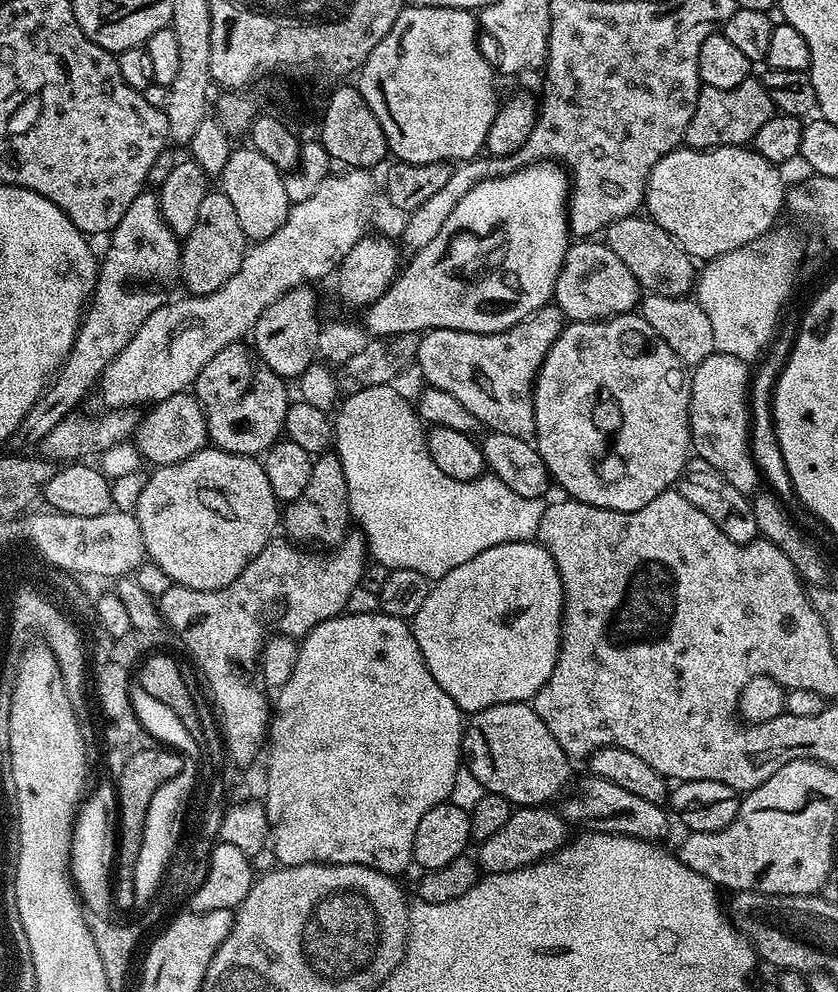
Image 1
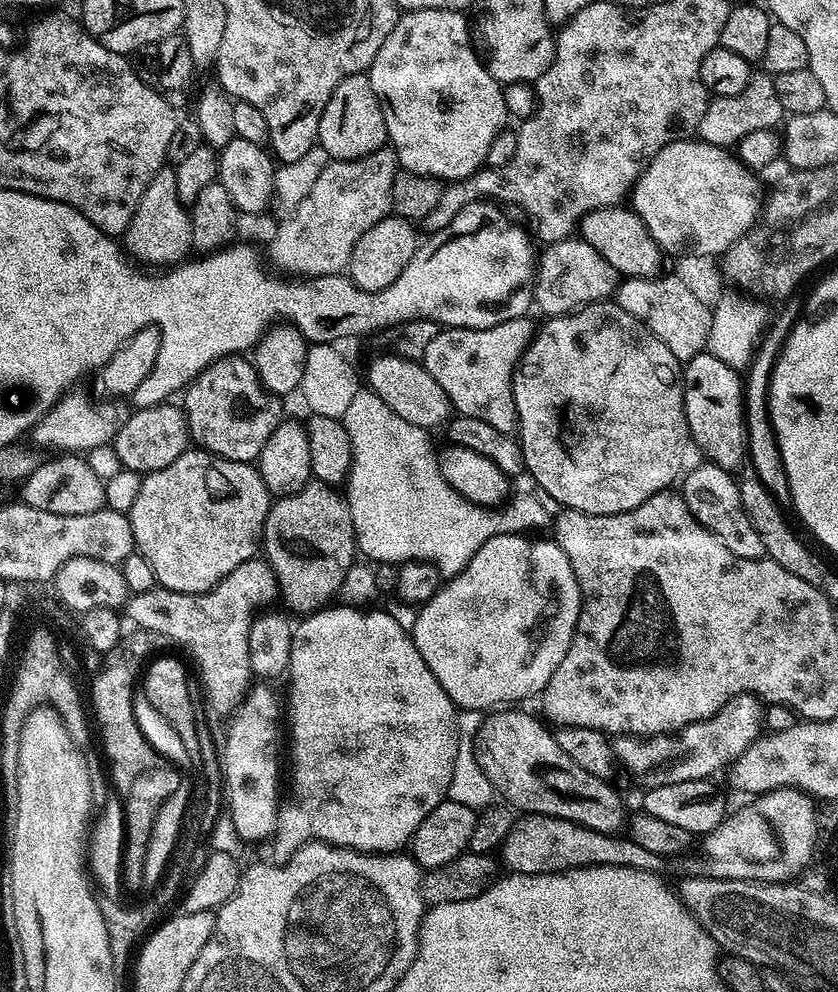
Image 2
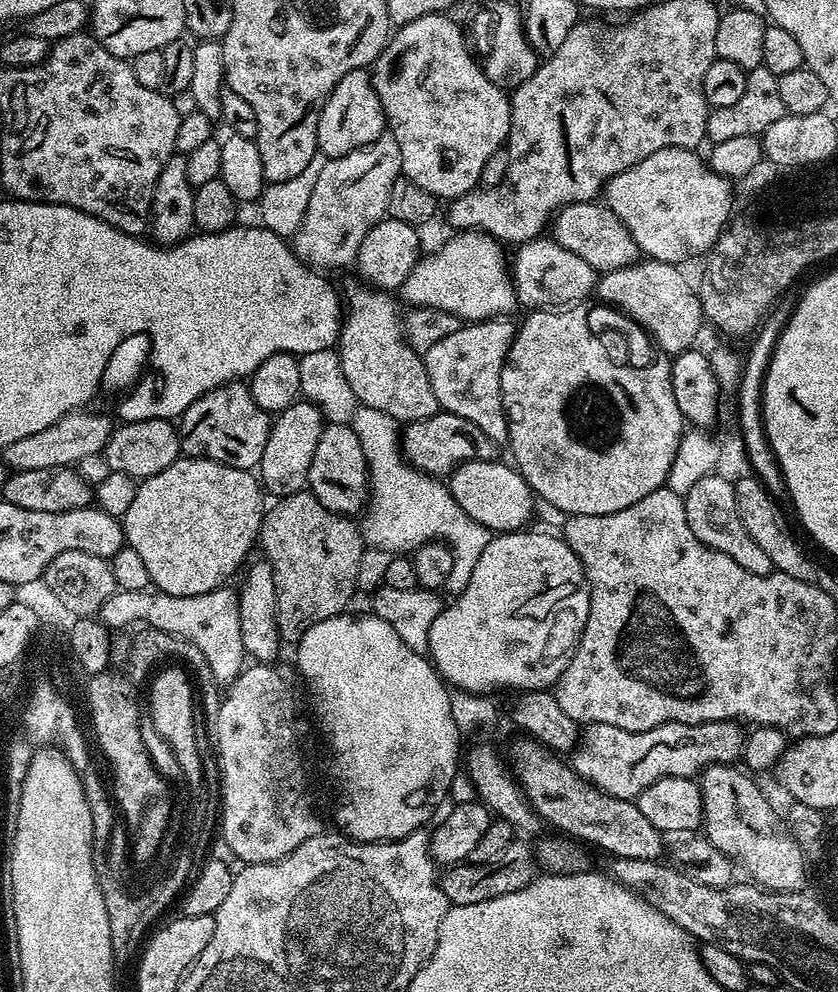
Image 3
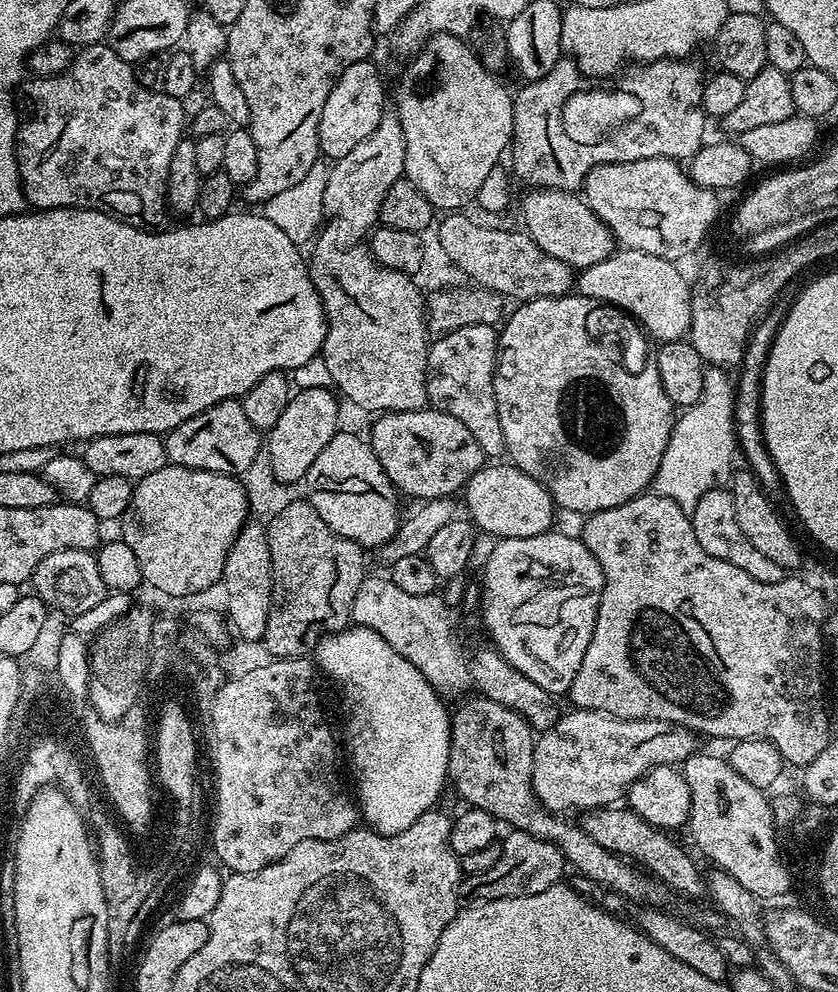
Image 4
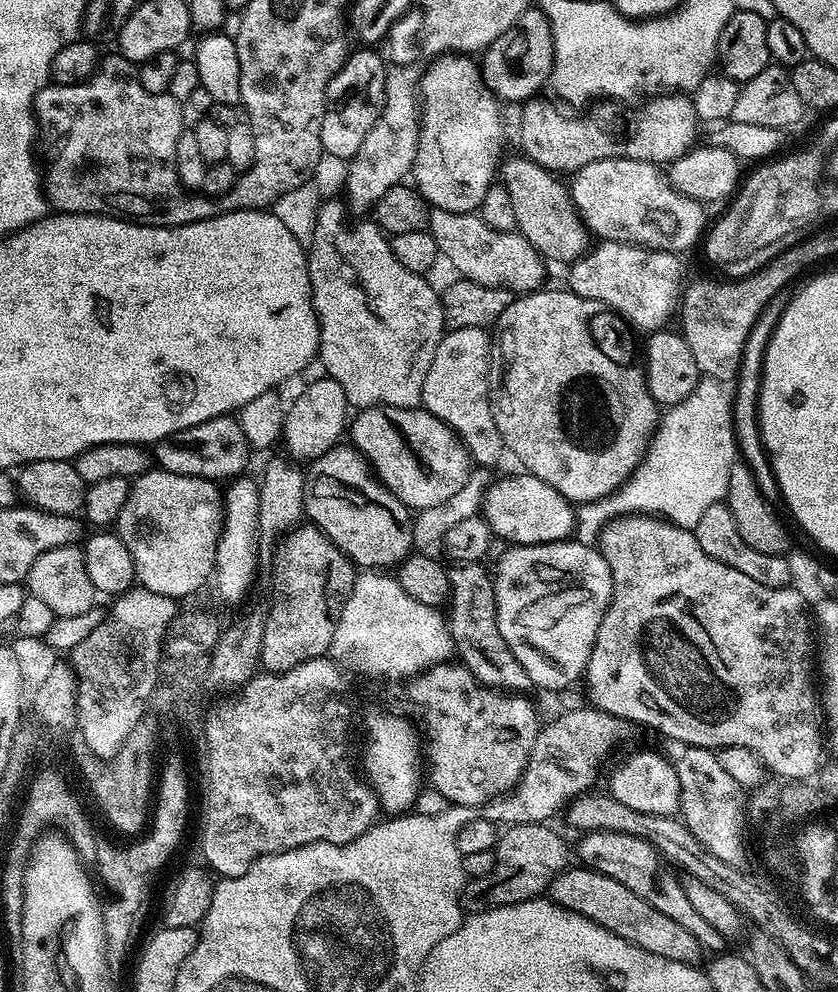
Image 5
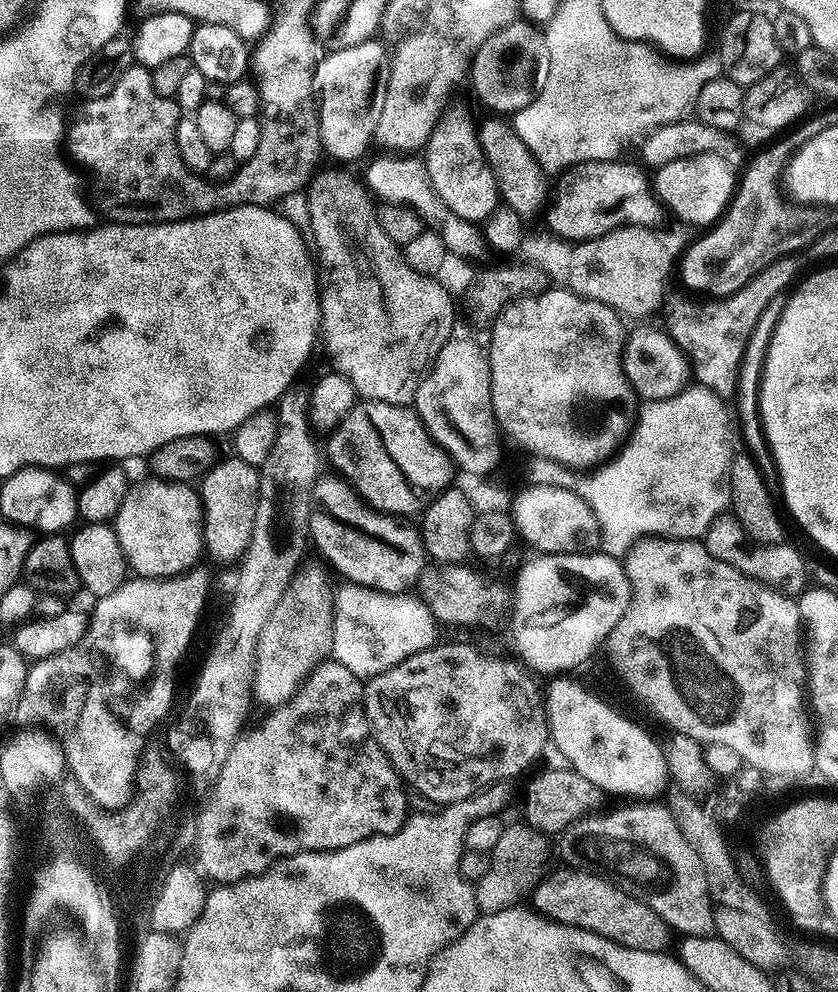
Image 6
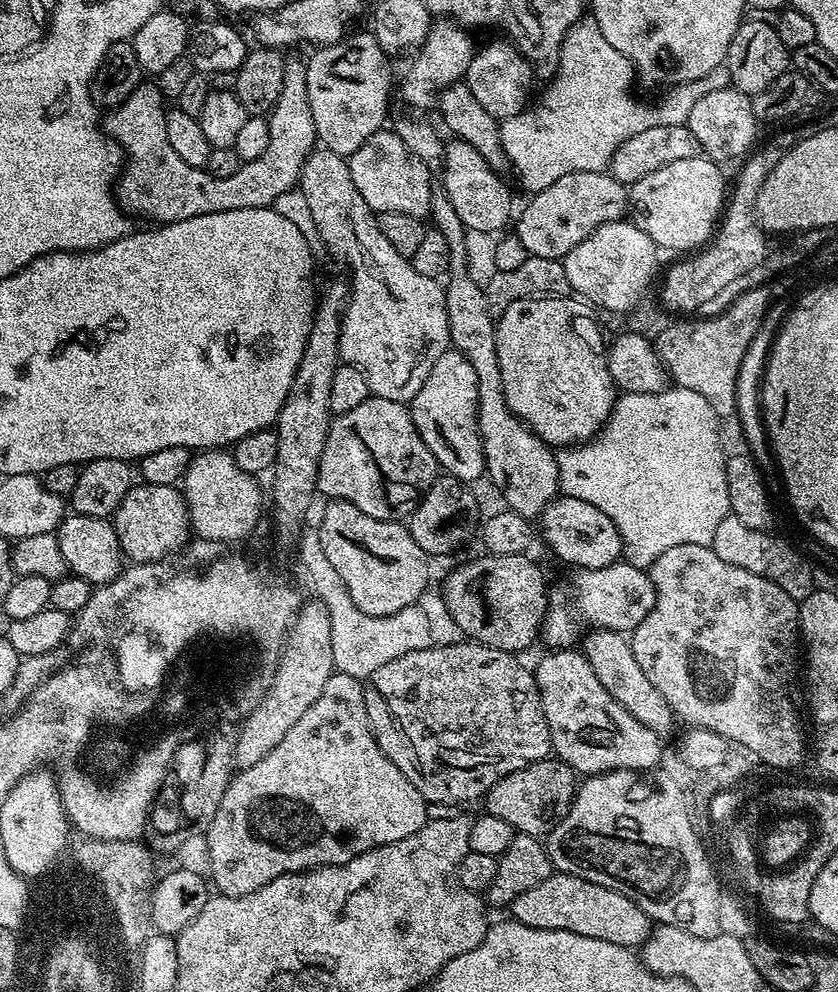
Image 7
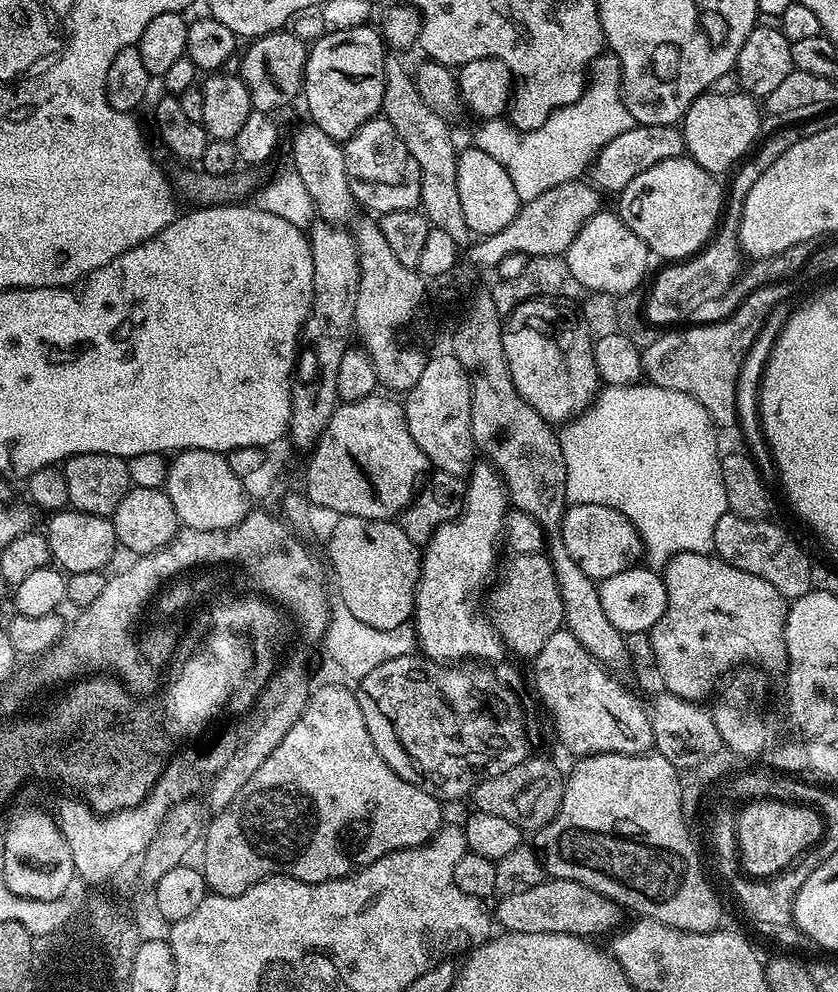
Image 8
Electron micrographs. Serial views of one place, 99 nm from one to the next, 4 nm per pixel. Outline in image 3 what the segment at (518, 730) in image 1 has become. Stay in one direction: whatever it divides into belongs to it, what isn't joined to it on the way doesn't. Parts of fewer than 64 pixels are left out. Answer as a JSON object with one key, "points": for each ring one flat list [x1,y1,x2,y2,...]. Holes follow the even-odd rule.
{"points":[[532,738,520,739,512,748,511,763,518,783,524,789,524,796,547,825,553,824,561,828,561,833,609,852,607,855,612,858,621,856,659,861,665,855,663,835,657,828,650,826,636,803,608,796,581,778,572,769,571,763,564,761,563,764,560,761,563,759,555,751]]}

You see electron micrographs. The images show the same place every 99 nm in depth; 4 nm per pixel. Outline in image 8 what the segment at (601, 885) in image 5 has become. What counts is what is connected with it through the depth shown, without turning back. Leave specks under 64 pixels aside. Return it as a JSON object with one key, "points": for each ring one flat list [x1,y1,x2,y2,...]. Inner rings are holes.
{"points":[[548,878,519,894,503,896,497,903,495,921,501,923,505,931,514,933,570,933,581,938,594,938,592,936,596,934,613,933,620,926,622,915,619,904,569,879]]}

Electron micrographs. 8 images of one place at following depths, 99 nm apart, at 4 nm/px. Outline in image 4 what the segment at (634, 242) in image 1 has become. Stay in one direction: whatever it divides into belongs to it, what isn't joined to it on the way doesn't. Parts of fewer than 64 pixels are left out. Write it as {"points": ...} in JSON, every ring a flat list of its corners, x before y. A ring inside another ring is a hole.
{"points":[[556,188,529,189,522,200,523,227,544,253,564,261,574,270,583,270,605,261,616,250,616,239,610,229,577,193]]}

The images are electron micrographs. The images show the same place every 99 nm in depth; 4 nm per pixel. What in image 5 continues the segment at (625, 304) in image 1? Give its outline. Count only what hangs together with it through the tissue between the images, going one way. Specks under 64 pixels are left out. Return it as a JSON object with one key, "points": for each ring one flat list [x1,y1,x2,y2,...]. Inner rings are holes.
{"points":[[441,208,429,211,427,231,435,238,441,257,453,264,465,280,473,280,482,286,509,288,513,294,535,292,543,285,540,283,544,280,545,261,518,231,490,230,479,214]]}

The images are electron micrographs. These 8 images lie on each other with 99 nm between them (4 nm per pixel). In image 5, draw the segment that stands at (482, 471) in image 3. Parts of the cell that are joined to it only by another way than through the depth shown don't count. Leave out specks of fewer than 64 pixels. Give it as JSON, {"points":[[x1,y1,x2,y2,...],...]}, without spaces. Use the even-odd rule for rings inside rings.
{"points":[[530,475,505,476,497,479,485,493,482,507,482,515,488,520,493,533,499,539,501,536,502,539,509,540,507,543,512,546,517,544,553,544,559,540,569,539,573,535,572,527,576,524,576,516,572,511,574,511,573,505,558,490,554,490,554,486]]}

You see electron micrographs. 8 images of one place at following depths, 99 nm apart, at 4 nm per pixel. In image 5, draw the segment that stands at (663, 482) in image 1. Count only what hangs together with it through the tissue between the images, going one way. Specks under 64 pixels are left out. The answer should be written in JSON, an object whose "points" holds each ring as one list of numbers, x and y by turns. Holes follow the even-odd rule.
{"points":[[537,290,527,294,517,295,502,310,502,314,494,325,494,356,500,359,500,381,491,385,488,393,488,400,492,404,494,414,494,426,498,426,498,434,504,440,505,448,514,450,526,462,528,475,536,476,542,482,554,486,573,505,591,505,598,502,609,493,615,492,632,472,640,464,640,458,644,455,648,441,652,439,652,434,656,430,658,423,658,405,656,399,650,394,644,384,644,374,639,367,631,368,628,364,623,364,620,360,612,357,612,348,628,348,632,344,630,325,622,316,616,315,611,308,607,308,602,302,594,302,590,298,582,298,577,292,563,290,564,292,544,292]]}

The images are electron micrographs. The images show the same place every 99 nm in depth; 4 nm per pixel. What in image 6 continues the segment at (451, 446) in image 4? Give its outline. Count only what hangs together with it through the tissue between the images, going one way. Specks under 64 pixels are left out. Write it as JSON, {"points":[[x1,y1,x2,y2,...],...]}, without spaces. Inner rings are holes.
{"points":[[360,400,352,405,343,424,331,433,329,440,332,441,328,444,328,452,332,455,333,466,336,467,333,469,342,470,345,477,351,478,365,502,380,512,395,514,400,518,408,518,411,512,423,513,428,503,440,492,445,492,453,483,452,459,432,439,432,435,424,428,424,423,415,411,403,404]]}

